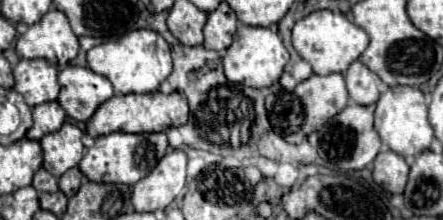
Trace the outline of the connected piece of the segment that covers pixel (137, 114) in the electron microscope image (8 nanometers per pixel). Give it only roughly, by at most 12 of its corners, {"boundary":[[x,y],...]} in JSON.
{"boundary":[[160,91],[116,95],[90,117],[90,137],[154,133],[188,119],[188,101]]}

